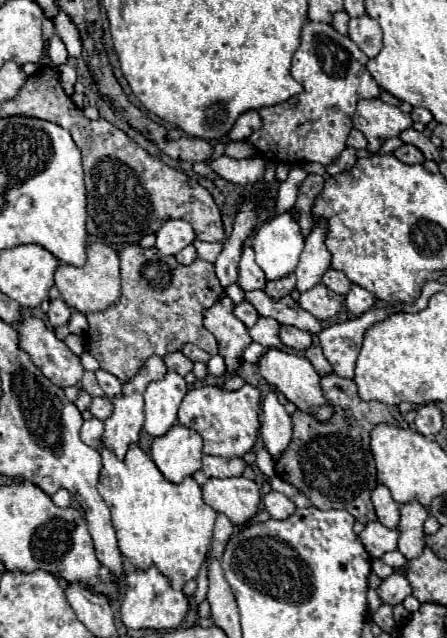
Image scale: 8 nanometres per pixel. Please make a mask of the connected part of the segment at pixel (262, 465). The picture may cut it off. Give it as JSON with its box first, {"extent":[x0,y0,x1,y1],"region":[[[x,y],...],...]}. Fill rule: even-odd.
{"extent":[256,448,276,476],"region":[[[266,448],[258,450],[258,460],[256,460],[256,466],[260,468],[262,474],[266,476],[276,476],[276,470],[274,470],[274,460],[270,458],[270,454],[266,452]]]}

